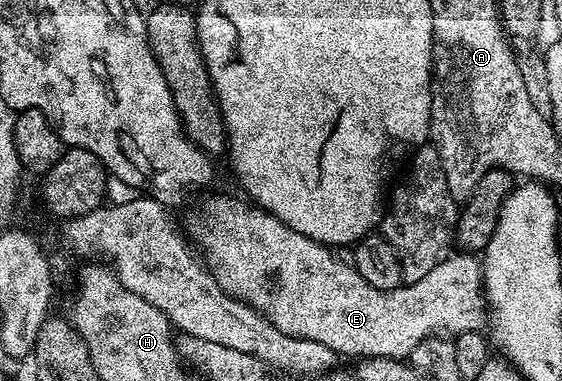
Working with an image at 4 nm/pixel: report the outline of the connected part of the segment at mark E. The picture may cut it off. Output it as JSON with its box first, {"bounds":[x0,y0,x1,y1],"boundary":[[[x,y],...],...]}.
{"bounds":[186,198,488,359],"boundary":[[[214,198],[208,205],[205,217],[189,219],[186,233],[224,292],[254,306],[261,315],[270,319],[270,323],[274,323],[274,327],[286,331],[286,335],[314,339],[314,343],[323,343],[341,358],[408,359],[414,347],[422,343],[422,339],[433,334],[455,335],[480,331],[485,328],[488,320],[482,261],[479,256],[471,253],[453,252],[423,279],[401,284],[399,289],[379,289],[370,287],[370,283],[362,279],[355,264],[348,262],[347,265],[342,258],[335,257],[332,254],[335,252],[329,246],[294,231],[274,214],[253,207],[244,199]]]}

